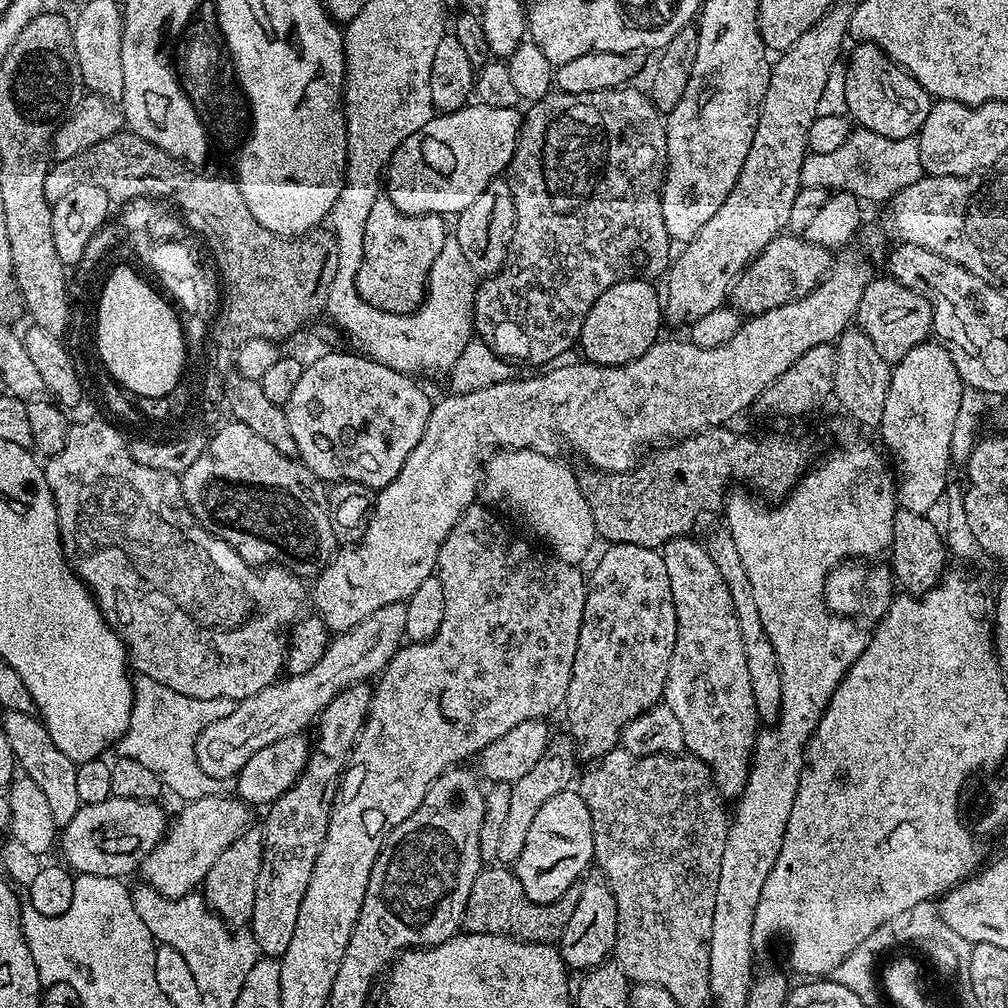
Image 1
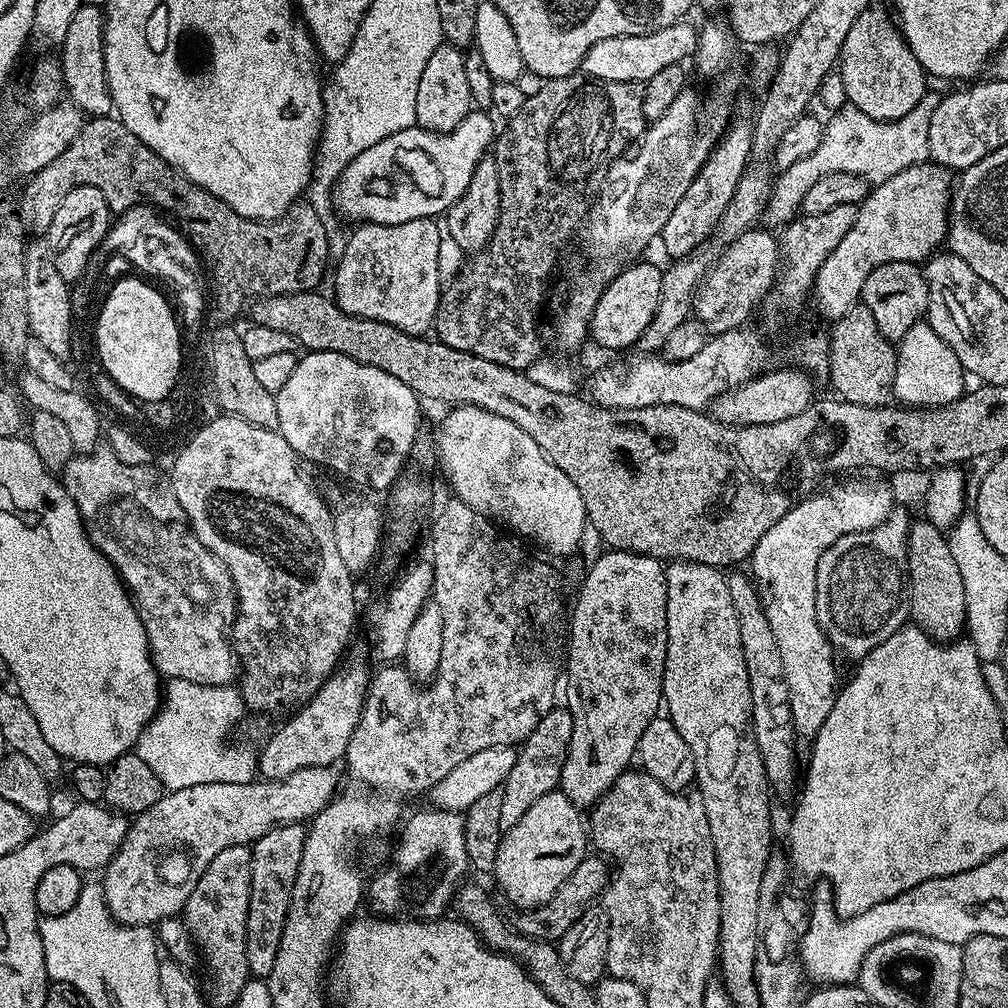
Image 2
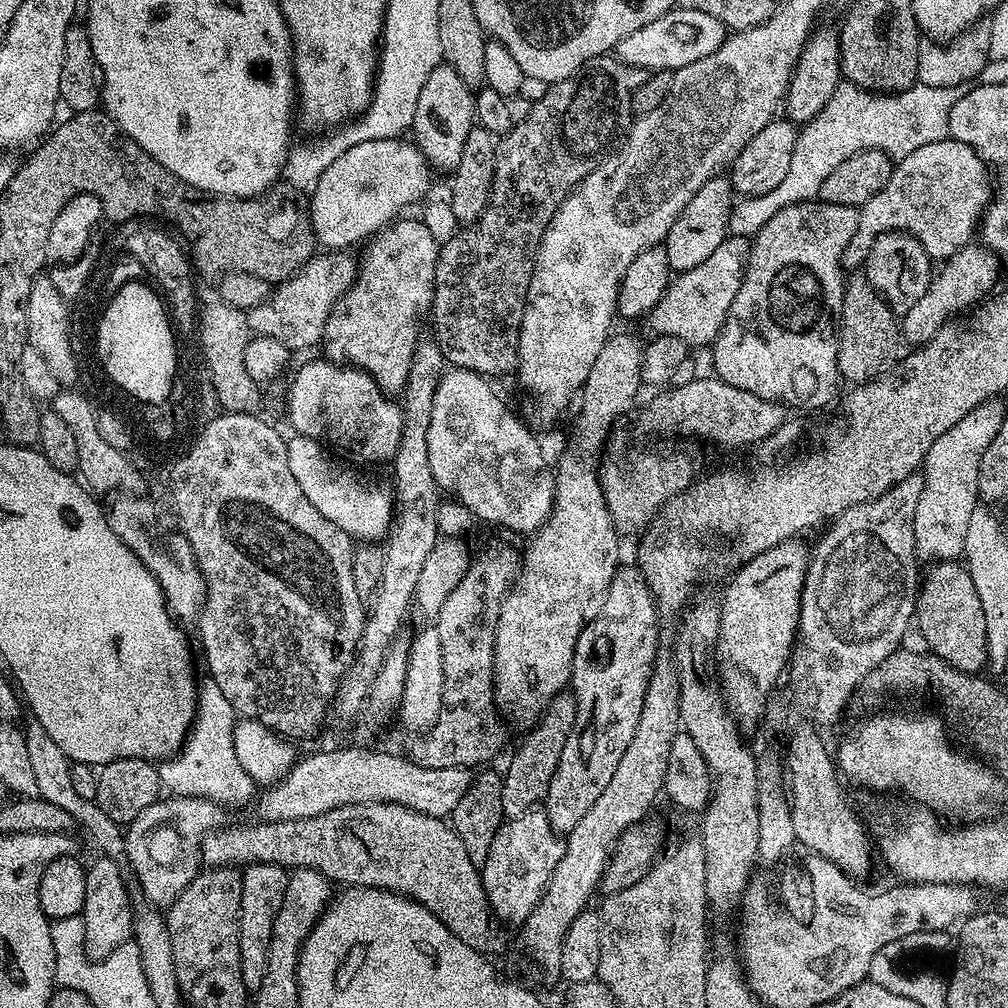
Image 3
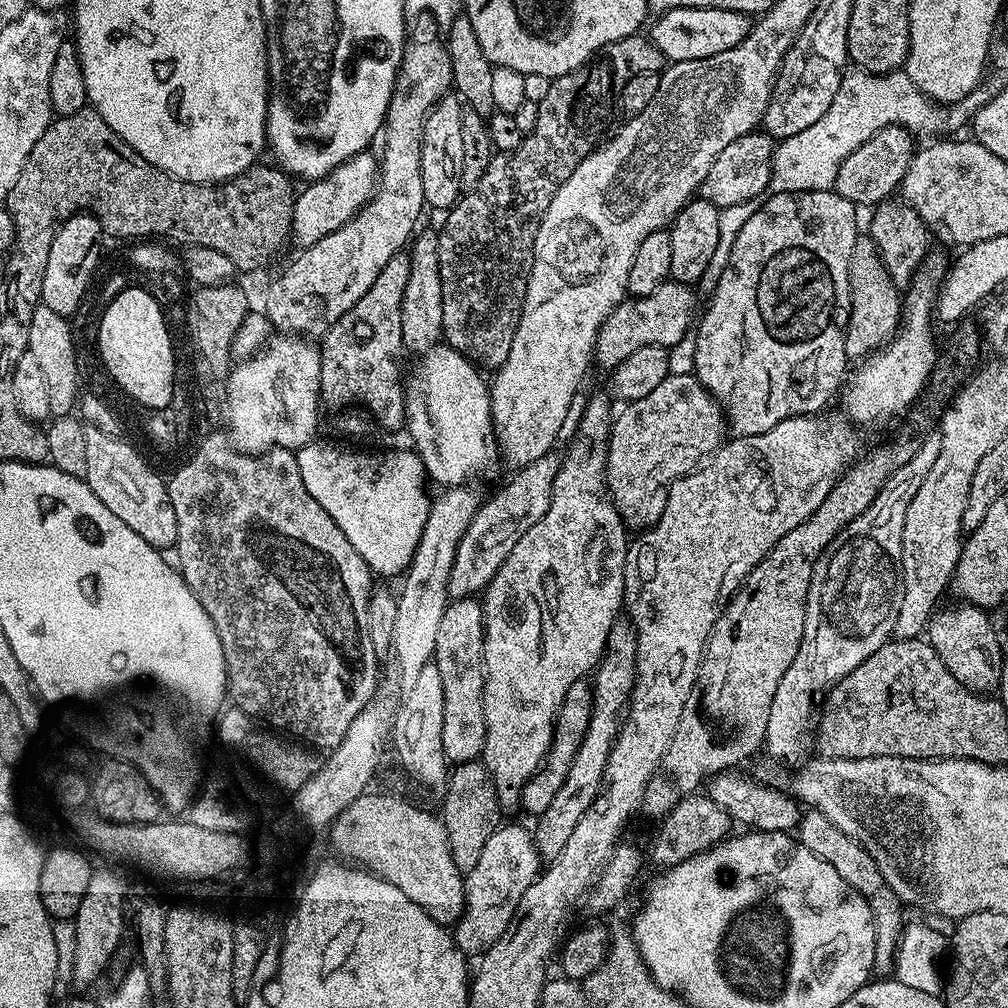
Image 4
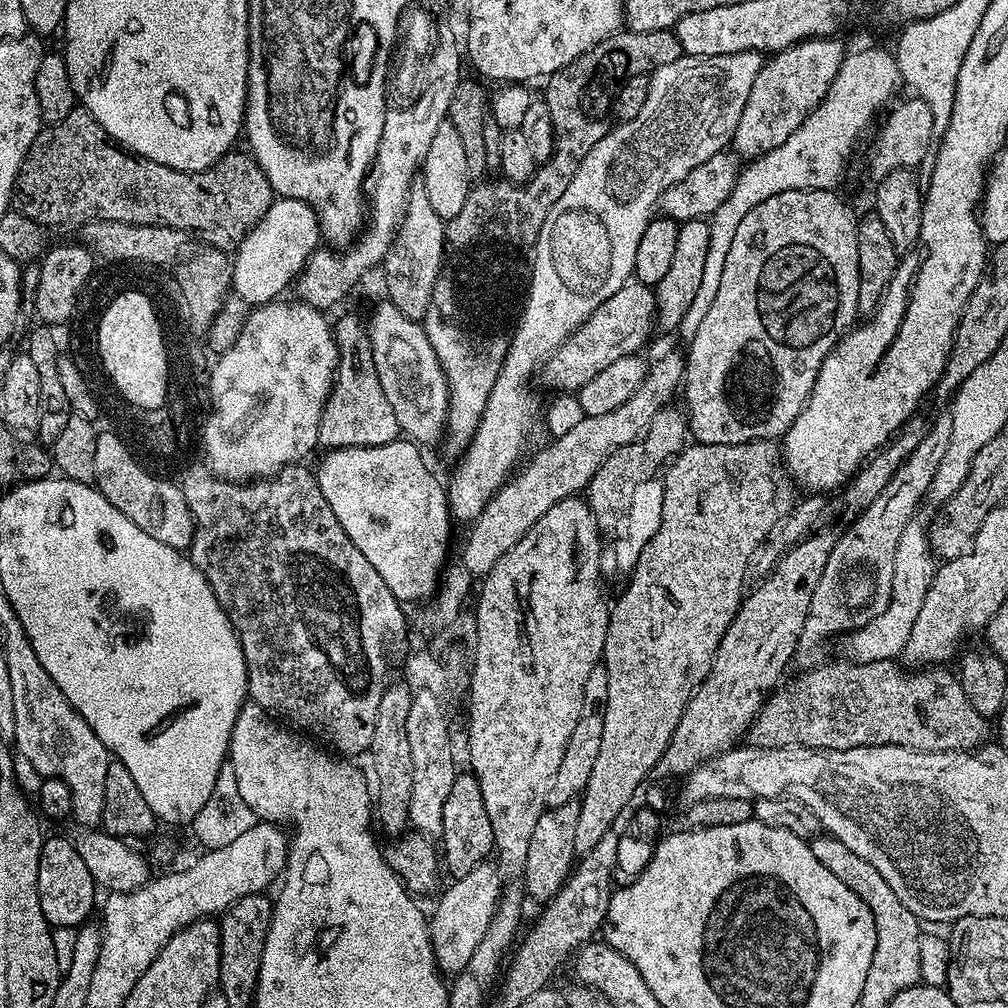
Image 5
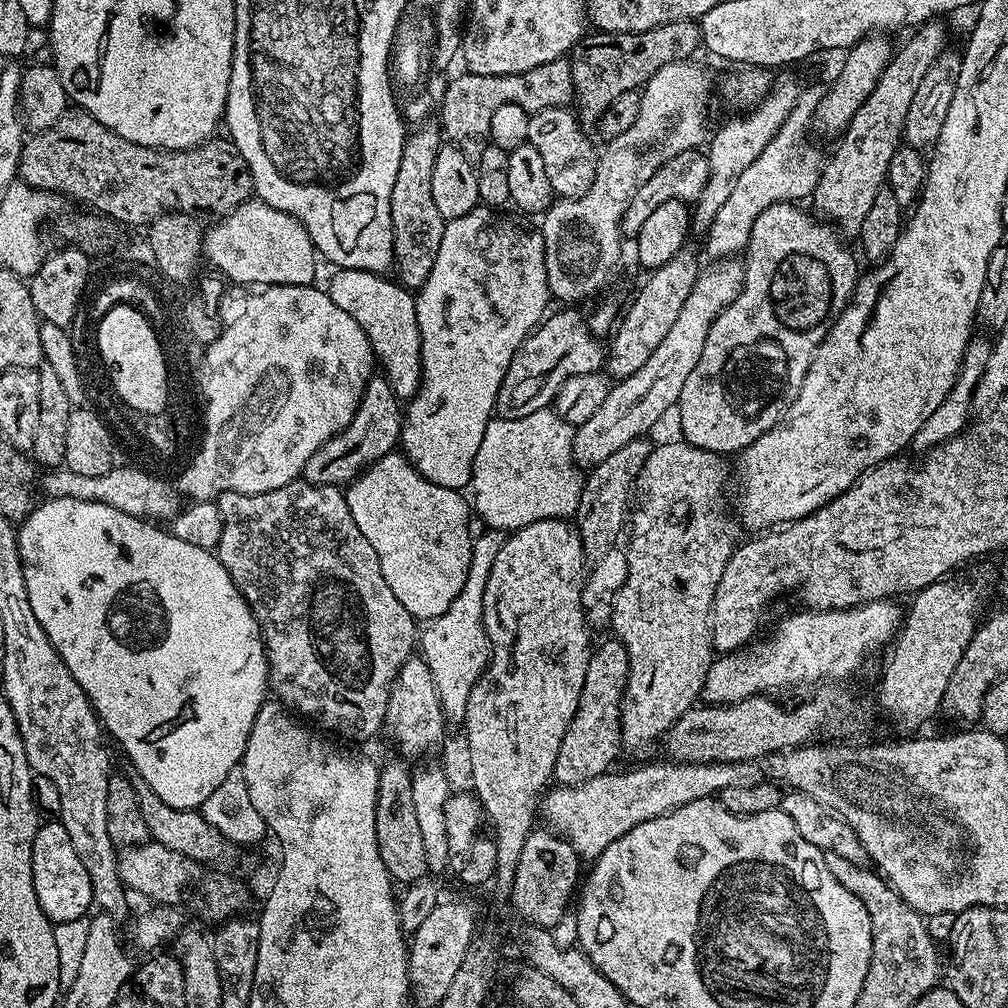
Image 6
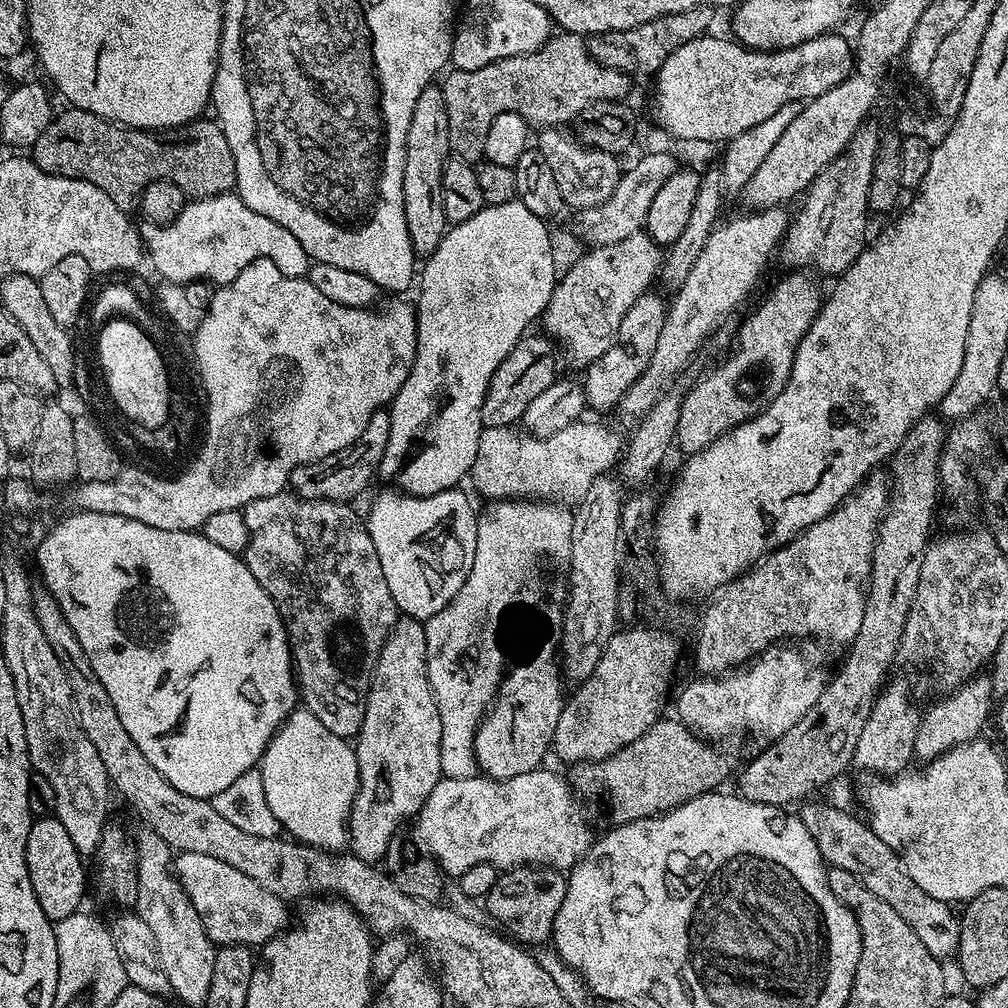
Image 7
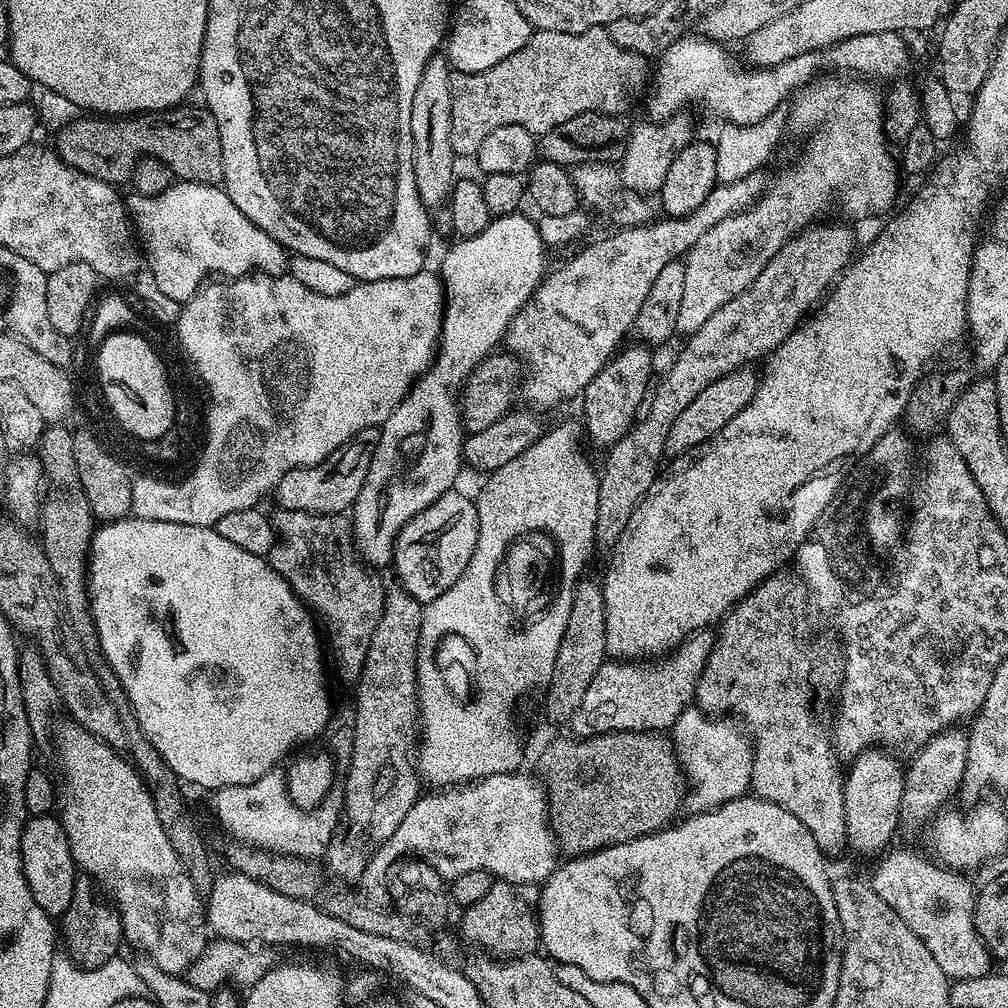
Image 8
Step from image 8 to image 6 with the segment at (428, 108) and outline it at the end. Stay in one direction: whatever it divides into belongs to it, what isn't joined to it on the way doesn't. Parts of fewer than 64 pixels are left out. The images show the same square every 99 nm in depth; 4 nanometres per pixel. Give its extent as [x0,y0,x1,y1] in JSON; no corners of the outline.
[390,122,446,290]

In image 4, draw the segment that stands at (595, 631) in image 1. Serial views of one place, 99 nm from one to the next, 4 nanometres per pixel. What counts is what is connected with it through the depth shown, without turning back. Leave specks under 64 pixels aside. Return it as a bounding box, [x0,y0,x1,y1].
[534,622,636,861]

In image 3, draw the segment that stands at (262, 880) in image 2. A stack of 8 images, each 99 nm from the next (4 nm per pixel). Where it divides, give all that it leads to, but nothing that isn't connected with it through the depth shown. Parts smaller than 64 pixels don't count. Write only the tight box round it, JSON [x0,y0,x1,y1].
[238,864,289,994]

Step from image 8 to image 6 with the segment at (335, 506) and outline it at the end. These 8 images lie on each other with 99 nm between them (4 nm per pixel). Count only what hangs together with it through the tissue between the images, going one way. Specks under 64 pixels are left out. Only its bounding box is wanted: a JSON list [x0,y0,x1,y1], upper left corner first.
[302,375,402,486]

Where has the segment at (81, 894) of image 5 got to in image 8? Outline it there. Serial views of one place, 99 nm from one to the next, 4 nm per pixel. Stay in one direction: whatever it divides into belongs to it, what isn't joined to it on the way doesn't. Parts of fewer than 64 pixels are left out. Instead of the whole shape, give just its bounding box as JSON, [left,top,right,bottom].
[20,814,78,917]

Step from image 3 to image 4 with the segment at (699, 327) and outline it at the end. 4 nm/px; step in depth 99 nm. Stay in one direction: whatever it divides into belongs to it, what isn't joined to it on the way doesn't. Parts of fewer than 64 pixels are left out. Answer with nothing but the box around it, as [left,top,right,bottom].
[595,282,697,370]

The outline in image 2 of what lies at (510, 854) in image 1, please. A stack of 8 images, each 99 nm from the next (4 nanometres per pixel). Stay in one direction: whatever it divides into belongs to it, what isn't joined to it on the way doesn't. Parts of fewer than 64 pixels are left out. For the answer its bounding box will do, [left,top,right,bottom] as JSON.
[501,706,574,830]

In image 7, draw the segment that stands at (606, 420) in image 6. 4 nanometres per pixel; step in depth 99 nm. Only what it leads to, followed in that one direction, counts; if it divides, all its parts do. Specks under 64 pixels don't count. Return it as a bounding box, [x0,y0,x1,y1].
[619,206,790,418]

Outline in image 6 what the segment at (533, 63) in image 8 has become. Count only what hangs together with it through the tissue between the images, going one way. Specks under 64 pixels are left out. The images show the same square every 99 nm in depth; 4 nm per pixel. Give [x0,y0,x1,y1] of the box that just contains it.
[438,58,574,166]

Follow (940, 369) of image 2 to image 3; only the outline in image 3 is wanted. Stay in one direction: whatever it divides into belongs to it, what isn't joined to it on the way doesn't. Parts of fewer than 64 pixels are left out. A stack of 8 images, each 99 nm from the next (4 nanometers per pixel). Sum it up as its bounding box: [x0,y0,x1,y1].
[900,244,1000,346]

